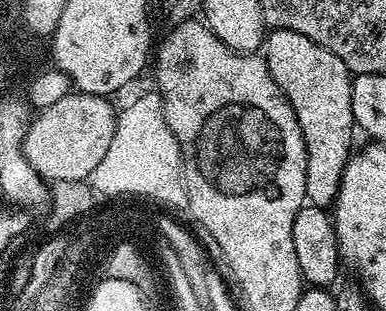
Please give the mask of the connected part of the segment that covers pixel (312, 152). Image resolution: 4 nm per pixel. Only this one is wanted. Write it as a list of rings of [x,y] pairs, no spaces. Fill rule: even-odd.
[[[270,30],[261,46],[261,53],[269,67],[269,75],[273,75],[277,87],[287,96],[287,102],[293,107],[293,111],[297,115],[297,123],[301,127],[301,135],[305,139],[307,201],[321,209],[334,206],[335,196],[341,187],[341,175],[353,152],[351,136],[357,133],[353,115],[353,95],[351,94],[353,74],[350,69],[345,67],[345,63],[341,59],[337,59],[337,55],[333,55],[333,51],[321,47],[313,39],[307,39],[305,35],[299,35],[297,31]]]

